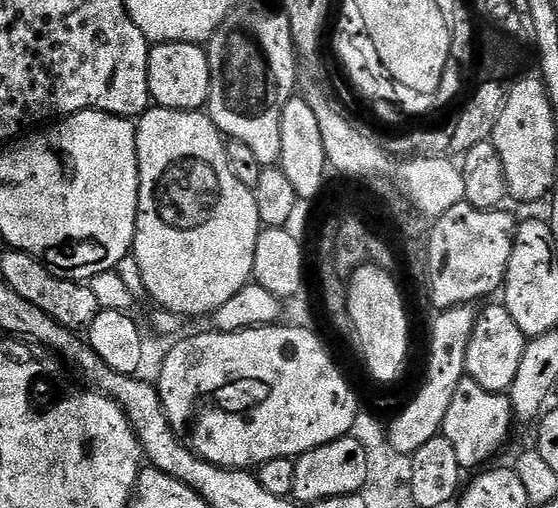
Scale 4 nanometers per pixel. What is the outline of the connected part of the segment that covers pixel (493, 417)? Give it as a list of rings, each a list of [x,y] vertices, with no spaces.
[[[464,377],[457,384],[457,392],[453,392],[453,400],[449,400],[449,412],[445,412],[442,437],[453,444],[453,452],[457,452],[460,467],[482,467],[503,445],[511,434],[513,415],[511,400],[506,393],[494,394],[469,377]]]

